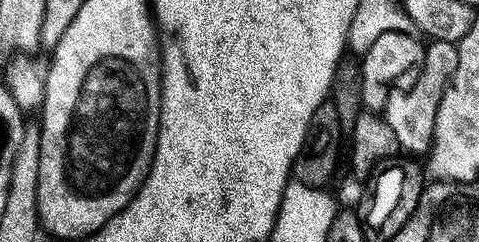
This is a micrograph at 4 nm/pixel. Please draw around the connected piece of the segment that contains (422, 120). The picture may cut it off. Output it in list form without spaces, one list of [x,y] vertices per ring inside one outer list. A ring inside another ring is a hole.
[[[446,39],[441,41],[431,41],[430,44],[424,48],[423,51],[423,65],[419,68],[419,77],[407,86],[406,89],[400,89],[398,91],[392,91],[389,95],[389,99],[385,103],[385,107],[381,111],[383,120],[389,123],[389,127],[393,127],[393,135],[397,135],[397,143],[400,150],[406,151],[408,154],[420,155],[428,152],[431,138],[435,132],[435,112],[439,106],[439,97],[442,95],[444,89],[447,88],[447,83],[450,81],[453,71],[457,67],[457,59],[459,58],[459,47],[454,41],[448,41]]]

